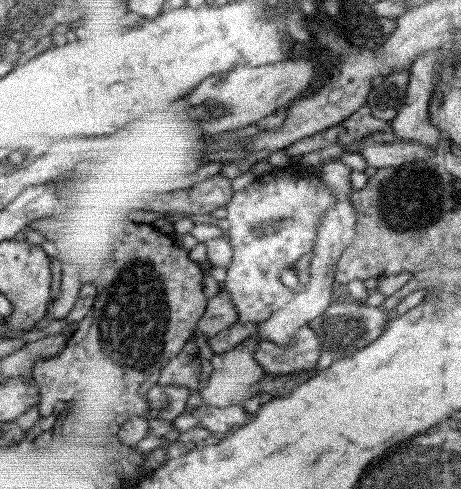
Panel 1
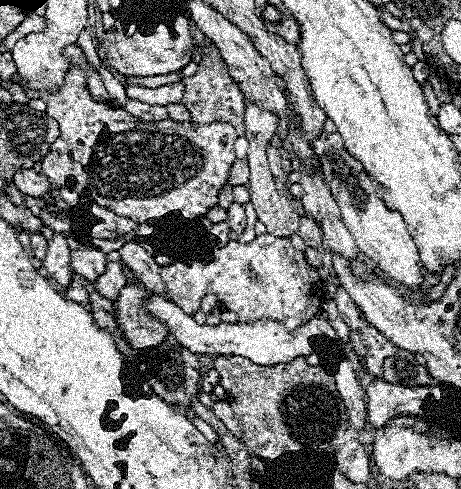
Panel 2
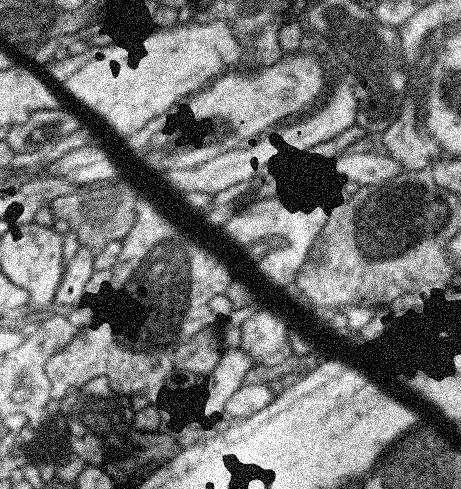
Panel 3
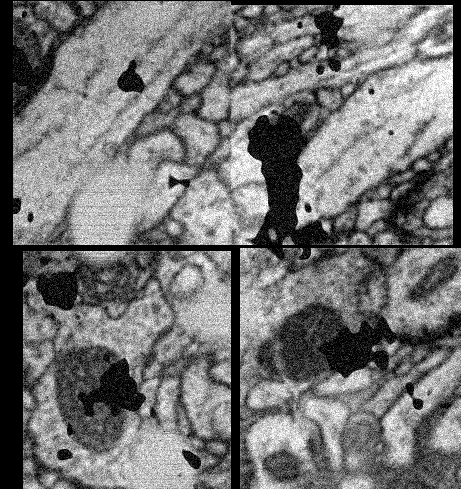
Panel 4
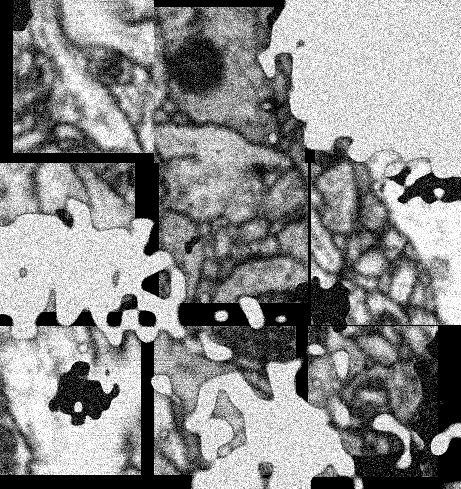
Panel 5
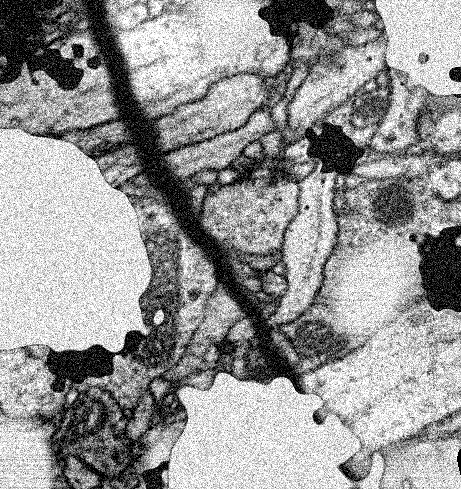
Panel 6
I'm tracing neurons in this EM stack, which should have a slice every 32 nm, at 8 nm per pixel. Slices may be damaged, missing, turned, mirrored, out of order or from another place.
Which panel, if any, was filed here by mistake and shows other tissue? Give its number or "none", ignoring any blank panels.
none

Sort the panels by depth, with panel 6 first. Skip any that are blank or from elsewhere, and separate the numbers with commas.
6, 5, 2, 1, 4, 3

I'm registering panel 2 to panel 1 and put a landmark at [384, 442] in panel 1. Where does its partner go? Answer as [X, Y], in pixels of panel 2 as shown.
[66, 433]

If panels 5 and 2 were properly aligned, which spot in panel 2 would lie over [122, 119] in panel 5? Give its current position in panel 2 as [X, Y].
[379, 321]

